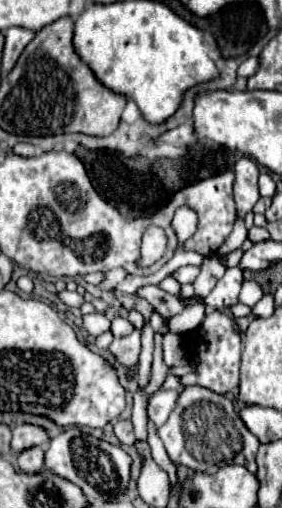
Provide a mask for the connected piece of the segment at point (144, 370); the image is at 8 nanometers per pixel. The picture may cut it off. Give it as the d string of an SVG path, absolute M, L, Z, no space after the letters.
M149 323L143 325L143 349L141 349L141 357L139 357L139 389L147 385L147 381L151 379L151 361L153 361L153 327Z

